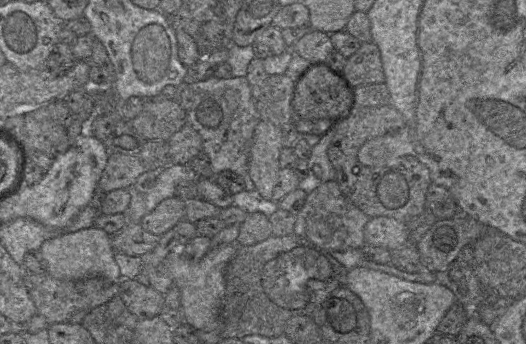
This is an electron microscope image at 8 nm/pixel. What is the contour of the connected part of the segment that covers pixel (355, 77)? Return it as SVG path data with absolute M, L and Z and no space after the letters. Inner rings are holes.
M373 41L363 42L359 49L347 58L341 72L352 88L384 83L385 75L379 47Z

